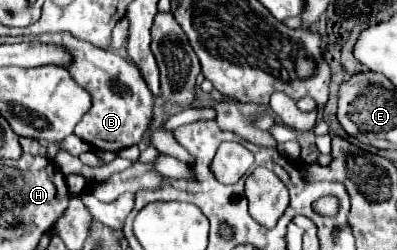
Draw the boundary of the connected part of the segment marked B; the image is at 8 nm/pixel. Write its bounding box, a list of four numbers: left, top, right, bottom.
[30,33,152,153]

